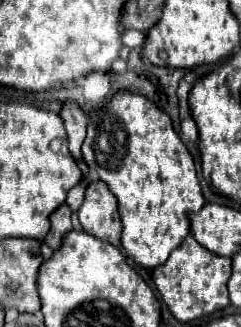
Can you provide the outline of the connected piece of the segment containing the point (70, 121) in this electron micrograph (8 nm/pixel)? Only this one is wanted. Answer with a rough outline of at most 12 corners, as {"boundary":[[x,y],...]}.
{"boundary":[[75,101],[63,105],[61,117],[69,135],[69,151],[83,159],[87,117]]}

